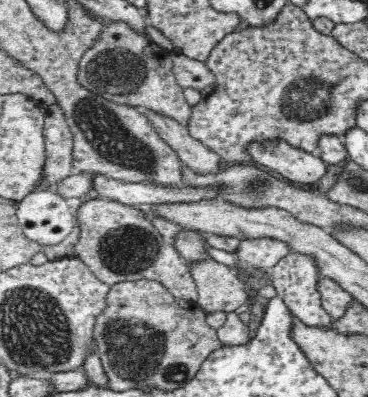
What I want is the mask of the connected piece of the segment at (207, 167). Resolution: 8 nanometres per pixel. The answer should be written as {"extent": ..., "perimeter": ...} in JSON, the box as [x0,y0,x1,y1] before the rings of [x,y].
{"extent":[135,106,224,174],"perimeter":[[[138,106],[135,108],[148,119],[148,123],[154,127],[158,136],[162,137],[177,153],[181,163],[188,165],[194,172],[198,174],[216,172],[224,164],[218,154],[209,150],[189,133],[186,125],[149,108]]]}

